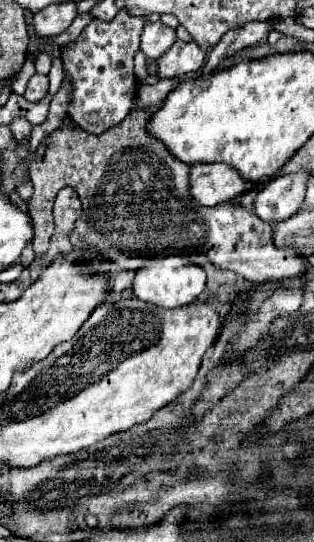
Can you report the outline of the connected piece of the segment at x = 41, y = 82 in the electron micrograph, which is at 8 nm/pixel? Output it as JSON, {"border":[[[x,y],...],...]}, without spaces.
{"border":[[[32,75],[28,81],[28,87],[24,91],[24,97],[28,101],[40,101],[48,91],[48,77],[46,75]]]}

